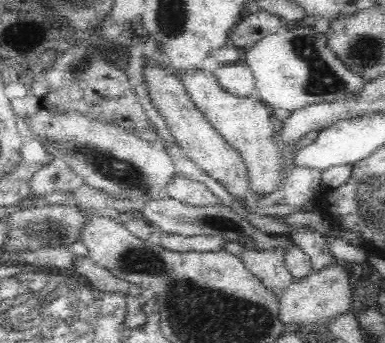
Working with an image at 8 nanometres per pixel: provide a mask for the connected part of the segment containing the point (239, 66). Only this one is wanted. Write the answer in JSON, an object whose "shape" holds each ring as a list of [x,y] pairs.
{"shape":[[[237,62],[234,64],[226,63],[213,69],[220,85],[236,97],[248,97],[255,95],[254,78],[252,72],[246,64]]]}

